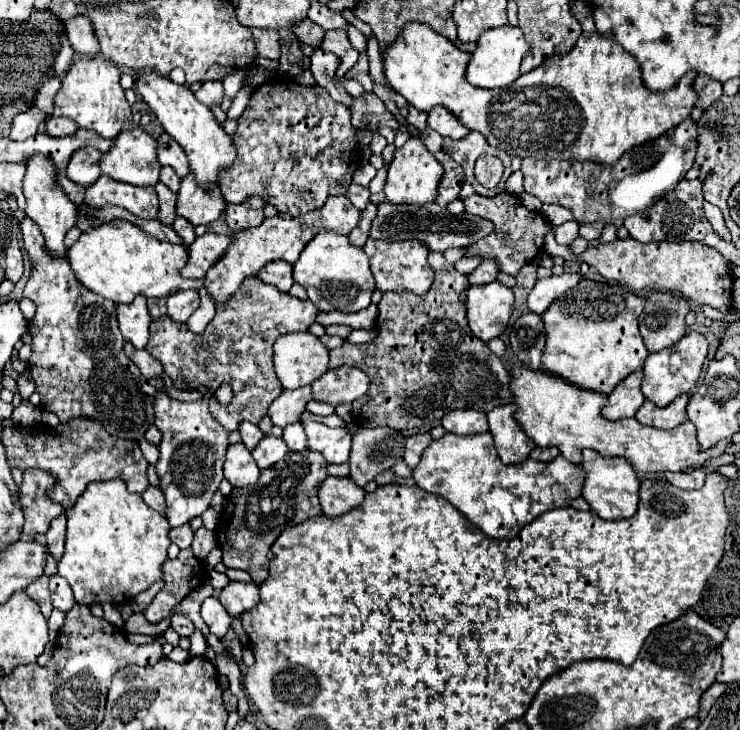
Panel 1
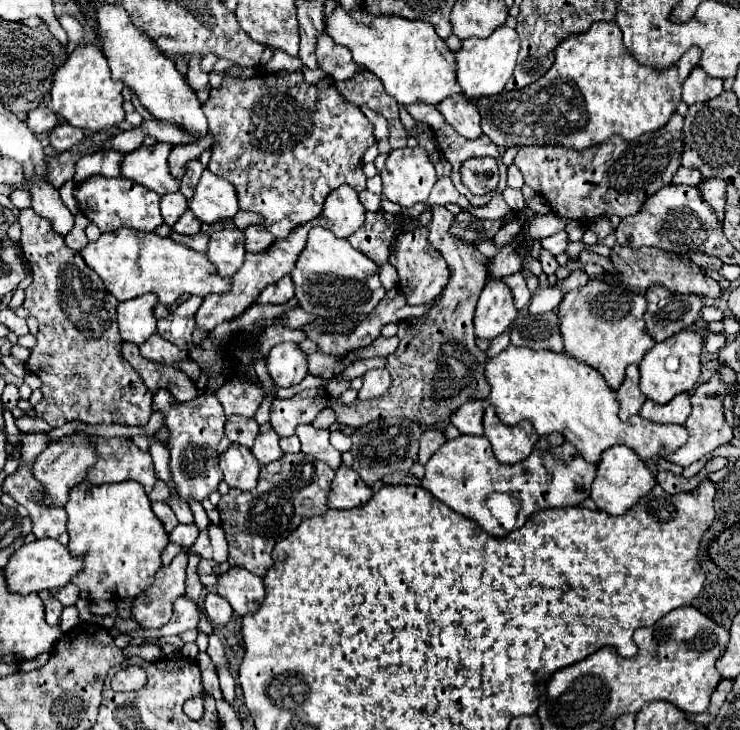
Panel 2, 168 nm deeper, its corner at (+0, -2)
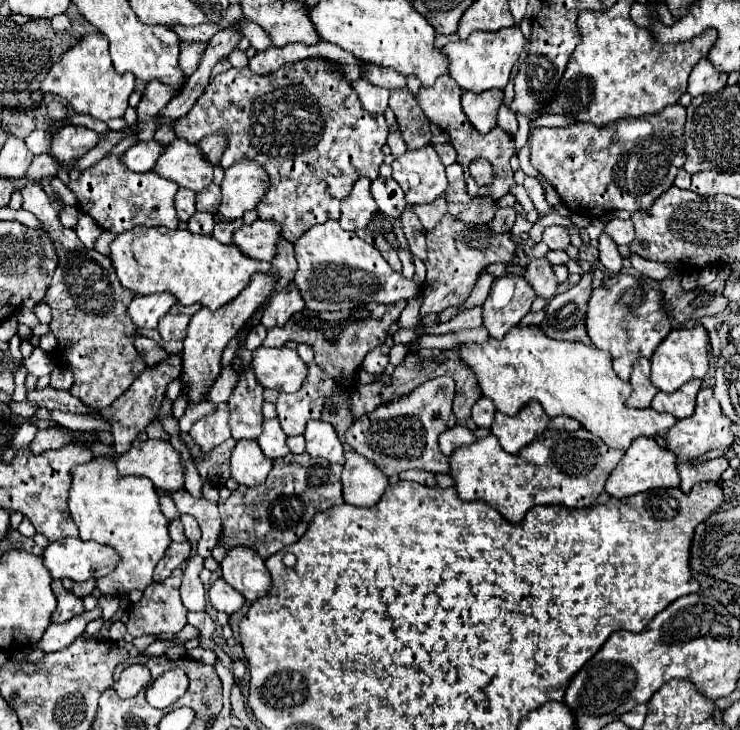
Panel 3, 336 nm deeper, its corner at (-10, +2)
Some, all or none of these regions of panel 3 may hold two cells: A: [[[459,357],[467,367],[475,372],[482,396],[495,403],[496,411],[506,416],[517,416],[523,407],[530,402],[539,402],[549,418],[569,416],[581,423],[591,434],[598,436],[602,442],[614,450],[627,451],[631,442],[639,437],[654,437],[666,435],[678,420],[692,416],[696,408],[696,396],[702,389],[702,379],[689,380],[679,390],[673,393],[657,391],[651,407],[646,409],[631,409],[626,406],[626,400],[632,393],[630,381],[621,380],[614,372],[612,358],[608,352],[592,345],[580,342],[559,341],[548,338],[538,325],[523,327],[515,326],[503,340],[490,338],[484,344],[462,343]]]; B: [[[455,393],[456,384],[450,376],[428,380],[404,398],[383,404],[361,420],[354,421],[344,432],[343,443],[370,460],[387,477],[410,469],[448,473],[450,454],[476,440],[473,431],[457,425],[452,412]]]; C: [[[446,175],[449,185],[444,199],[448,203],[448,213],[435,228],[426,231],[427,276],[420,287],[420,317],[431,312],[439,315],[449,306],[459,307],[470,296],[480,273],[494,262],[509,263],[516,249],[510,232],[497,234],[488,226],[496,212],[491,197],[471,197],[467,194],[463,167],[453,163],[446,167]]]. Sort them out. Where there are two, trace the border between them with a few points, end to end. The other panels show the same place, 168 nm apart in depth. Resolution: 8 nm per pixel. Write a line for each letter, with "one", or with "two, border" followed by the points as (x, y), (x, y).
A: two, border (650, 408), (668, 412), (678, 419)
B: two, border (456, 426), (448, 427), (437, 438), (438, 447), (448, 457)
C: two, border (448, 212), (456, 219), (464, 222), (487, 225)

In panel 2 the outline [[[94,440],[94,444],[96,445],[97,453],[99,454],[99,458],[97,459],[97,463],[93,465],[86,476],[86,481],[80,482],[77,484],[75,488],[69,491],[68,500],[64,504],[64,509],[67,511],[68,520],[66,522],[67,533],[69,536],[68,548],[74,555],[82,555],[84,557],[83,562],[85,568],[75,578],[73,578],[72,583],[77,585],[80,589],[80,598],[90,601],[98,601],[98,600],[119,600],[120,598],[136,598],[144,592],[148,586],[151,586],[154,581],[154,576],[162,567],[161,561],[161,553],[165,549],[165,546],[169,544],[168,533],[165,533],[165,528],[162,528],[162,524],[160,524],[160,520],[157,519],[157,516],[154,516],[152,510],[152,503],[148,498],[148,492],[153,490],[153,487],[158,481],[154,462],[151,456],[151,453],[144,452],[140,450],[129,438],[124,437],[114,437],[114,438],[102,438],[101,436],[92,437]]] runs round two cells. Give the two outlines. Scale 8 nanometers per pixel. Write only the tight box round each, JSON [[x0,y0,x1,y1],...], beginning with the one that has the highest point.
[[86,437,158,493],[64,480,170,599]]

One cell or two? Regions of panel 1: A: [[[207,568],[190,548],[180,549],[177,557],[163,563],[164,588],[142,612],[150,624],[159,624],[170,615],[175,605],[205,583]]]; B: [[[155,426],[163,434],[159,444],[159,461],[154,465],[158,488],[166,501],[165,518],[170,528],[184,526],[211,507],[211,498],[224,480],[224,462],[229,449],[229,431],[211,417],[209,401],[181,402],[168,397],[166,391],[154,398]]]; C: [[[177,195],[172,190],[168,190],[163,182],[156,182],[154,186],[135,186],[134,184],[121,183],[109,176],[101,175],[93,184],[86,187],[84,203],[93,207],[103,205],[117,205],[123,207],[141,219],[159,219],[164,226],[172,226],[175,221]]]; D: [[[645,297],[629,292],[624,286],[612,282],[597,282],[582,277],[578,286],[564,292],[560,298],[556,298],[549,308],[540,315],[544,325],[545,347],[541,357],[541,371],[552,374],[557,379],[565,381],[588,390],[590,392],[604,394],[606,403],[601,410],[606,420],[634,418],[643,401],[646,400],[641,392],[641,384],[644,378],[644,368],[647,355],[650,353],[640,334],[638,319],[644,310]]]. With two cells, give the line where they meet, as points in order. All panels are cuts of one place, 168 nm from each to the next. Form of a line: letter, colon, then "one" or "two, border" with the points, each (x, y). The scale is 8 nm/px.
A: one
B: one
C: two, border (154, 186), (157, 197), (158, 218)
D: two, border (641, 370), (636, 369), (632, 371), (606, 395)

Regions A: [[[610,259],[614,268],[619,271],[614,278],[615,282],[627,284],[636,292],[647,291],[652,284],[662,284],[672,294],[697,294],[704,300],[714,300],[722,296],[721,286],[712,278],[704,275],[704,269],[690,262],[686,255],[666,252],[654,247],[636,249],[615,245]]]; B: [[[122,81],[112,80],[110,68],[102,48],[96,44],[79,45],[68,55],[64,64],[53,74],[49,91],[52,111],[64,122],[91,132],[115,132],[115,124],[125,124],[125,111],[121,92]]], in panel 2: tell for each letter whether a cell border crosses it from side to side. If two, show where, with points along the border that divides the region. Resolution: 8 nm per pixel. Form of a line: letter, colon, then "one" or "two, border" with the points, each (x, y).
A: one
B: one

